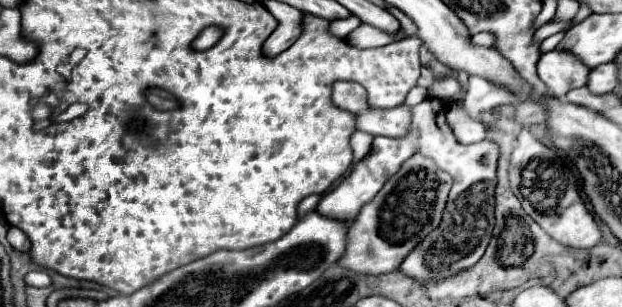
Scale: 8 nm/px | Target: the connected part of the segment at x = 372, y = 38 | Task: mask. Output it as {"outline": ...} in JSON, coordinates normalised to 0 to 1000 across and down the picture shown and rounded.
{"outline":[[[579,75],[559,121],[556,121],[556,140],[563,147],[572,147],[579,160],[592,160],[592,153],[611,153],[611,147],[624,147],[637,127],[646,127],[650,121],[650,101],[643,94],[637,114],[624,114],[598,81],[588,81],[588,75]]]}

